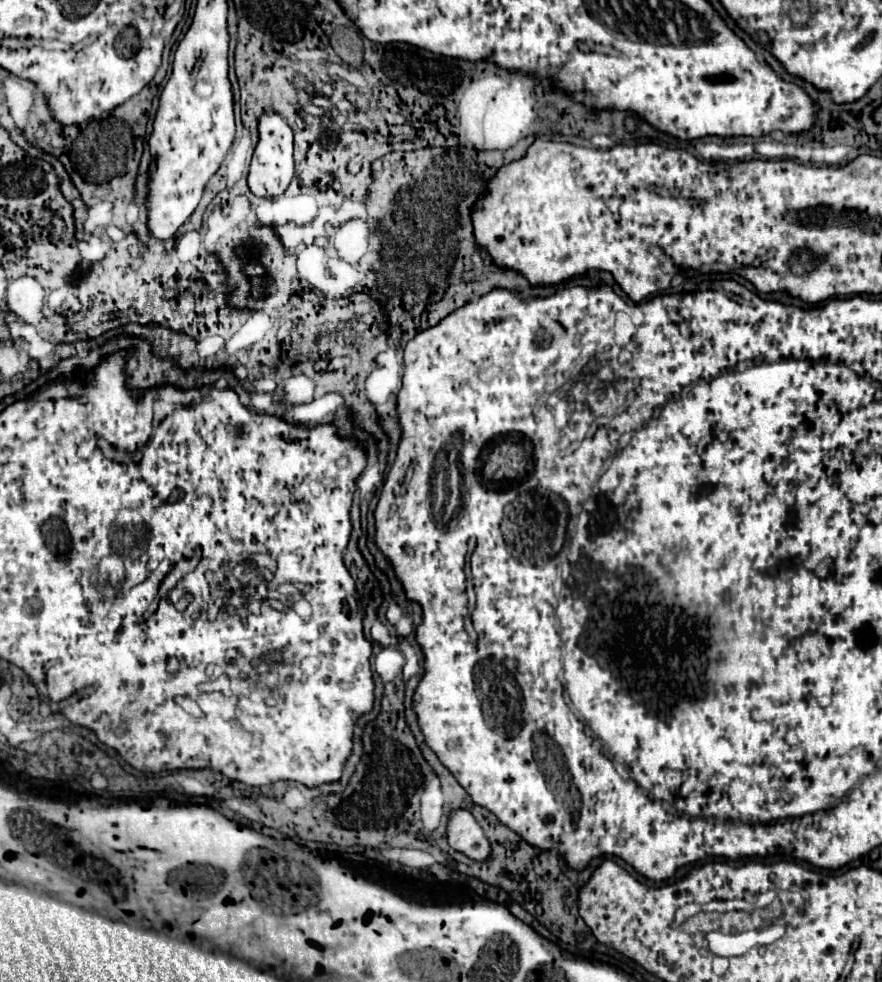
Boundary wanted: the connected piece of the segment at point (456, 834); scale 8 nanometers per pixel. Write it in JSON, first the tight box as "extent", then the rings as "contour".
{"extent":[447,810,489,860],"contour":[[[455,810],[447,820],[447,840],[449,846],[473,860],[485,860],[489,856],[489,840],[483,828],[475,822],[469,810]]]}

